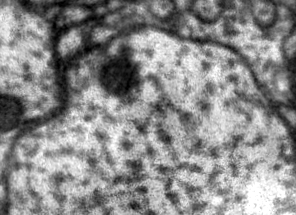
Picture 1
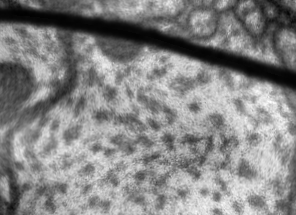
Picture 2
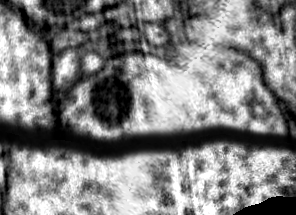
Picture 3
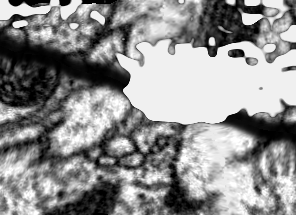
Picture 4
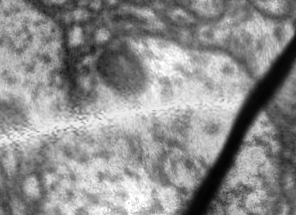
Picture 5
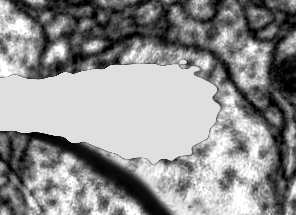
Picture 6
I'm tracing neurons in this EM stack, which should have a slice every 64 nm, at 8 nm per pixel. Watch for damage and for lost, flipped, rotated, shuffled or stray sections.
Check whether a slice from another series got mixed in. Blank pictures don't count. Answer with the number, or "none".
4

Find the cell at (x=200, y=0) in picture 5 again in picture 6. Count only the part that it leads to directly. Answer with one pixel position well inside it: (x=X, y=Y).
(x=202, y=6)

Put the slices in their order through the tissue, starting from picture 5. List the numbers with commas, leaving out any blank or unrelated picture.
5, 2, 3, 1, 6

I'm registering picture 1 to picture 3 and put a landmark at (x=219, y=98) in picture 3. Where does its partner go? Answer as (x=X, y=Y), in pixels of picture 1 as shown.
(x=218, y=85)

